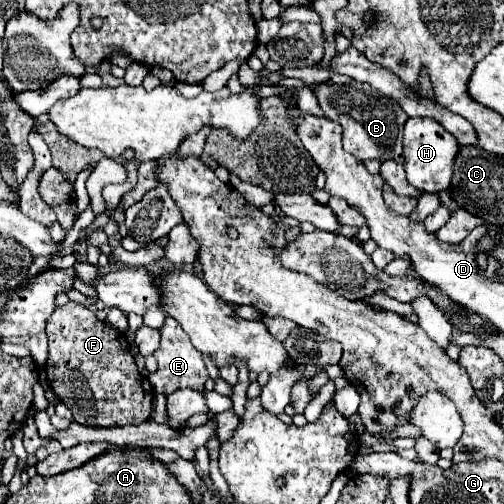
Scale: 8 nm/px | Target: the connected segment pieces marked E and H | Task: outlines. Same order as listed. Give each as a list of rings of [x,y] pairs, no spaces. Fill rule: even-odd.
[[[166,318],[164,320],[164,324],[160,328],[160,334],[162,334],[160,346],[154,352],[154,358],[158,360],[158,370],[148,376],[150,384],[154,386],[154,390],[162,392],[162,394],[172,394],[174,390],[180,390],[180,388],[202,390],[204,382],[208,378],[208,372],[206,372],[202,354],[192,346],[188,334],[178,326],[178,322],[174,322],[174,318]]]
[[[408,118],[404,124],[404,170],[408,182],[422,192],[440,192],[450,186],[454,154],[458,152],[456,138],[432,118]]]

